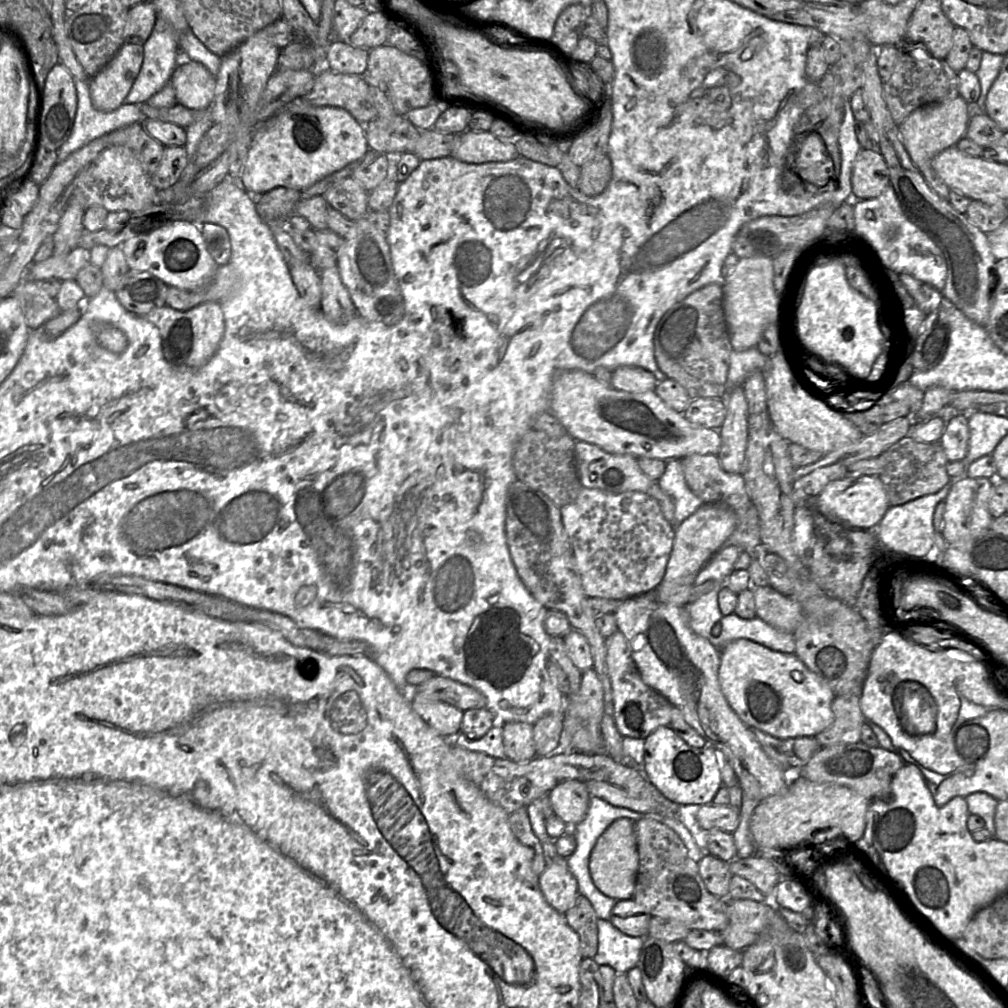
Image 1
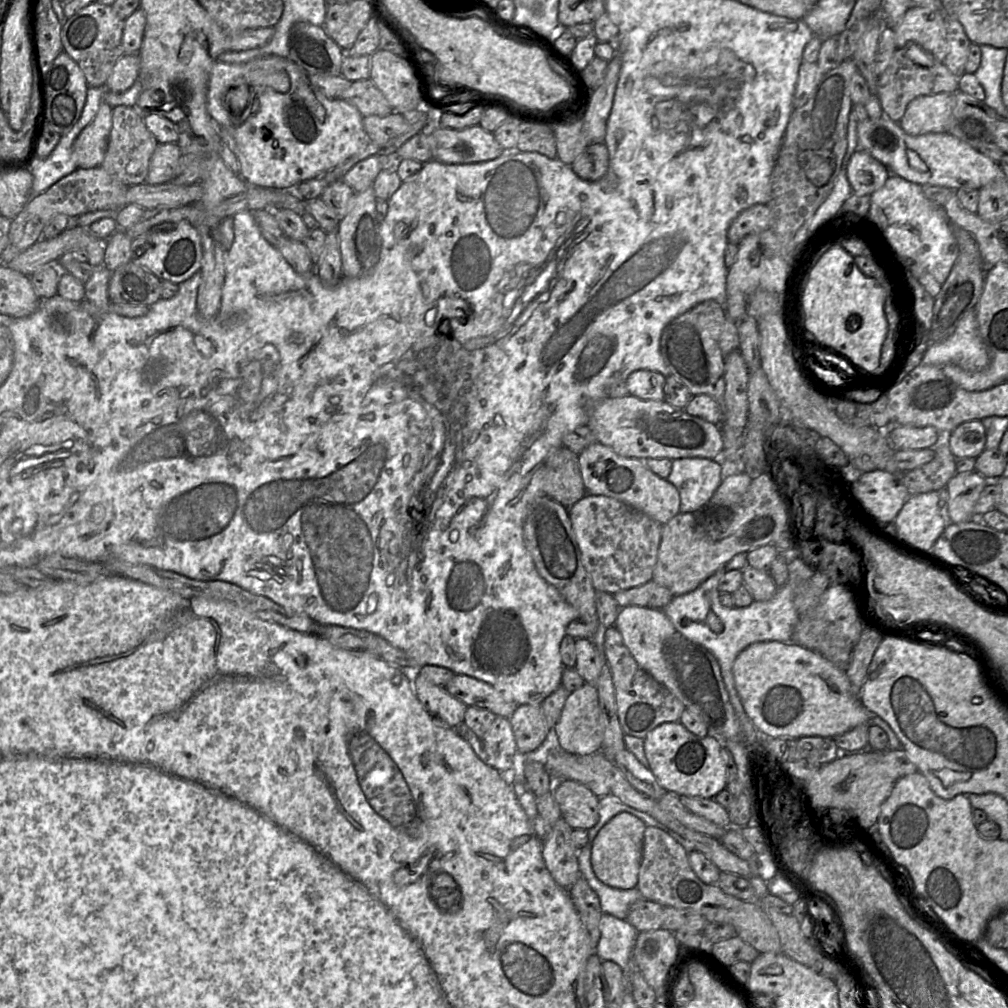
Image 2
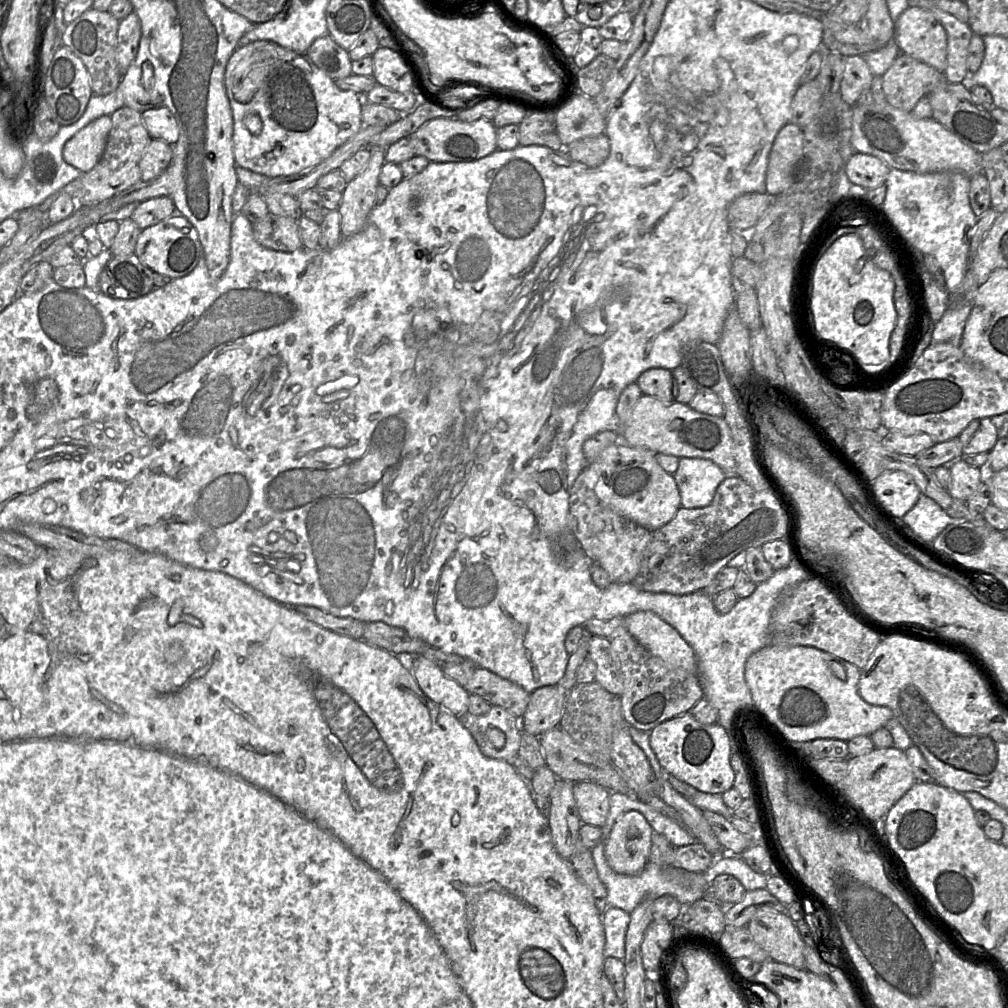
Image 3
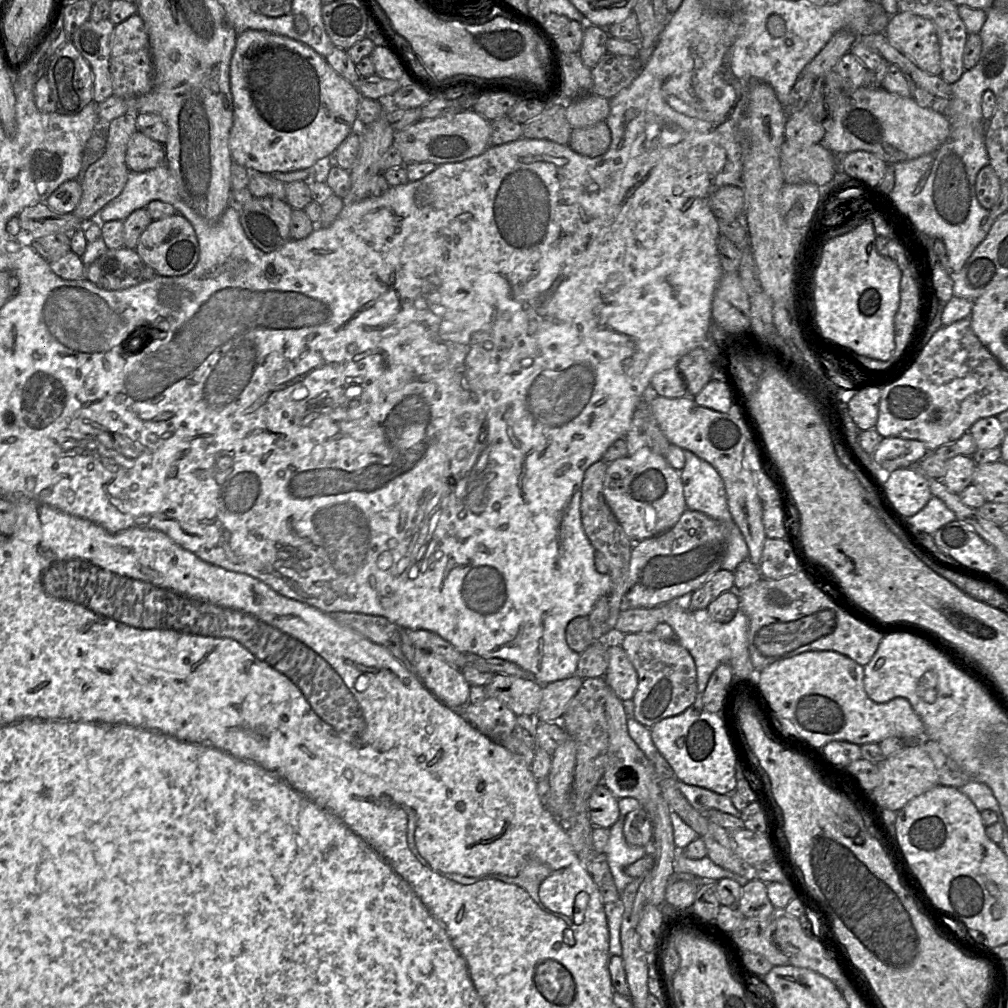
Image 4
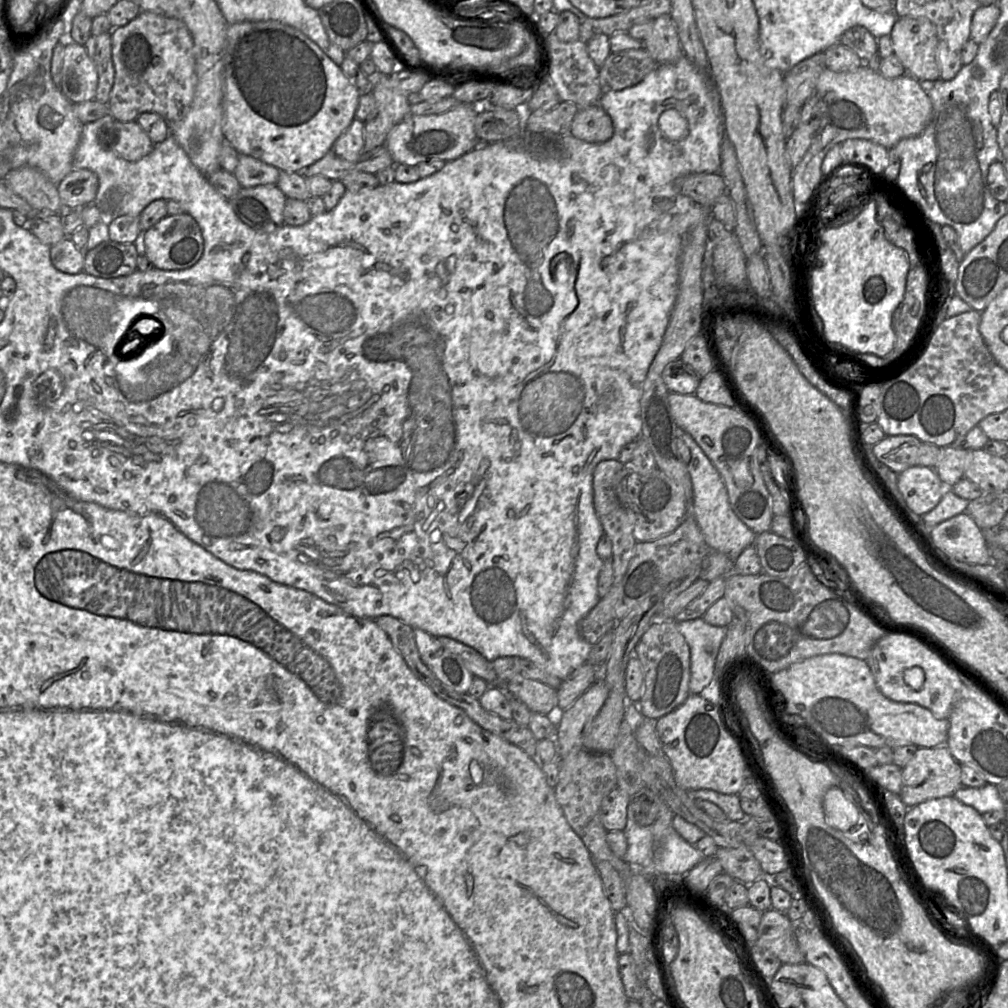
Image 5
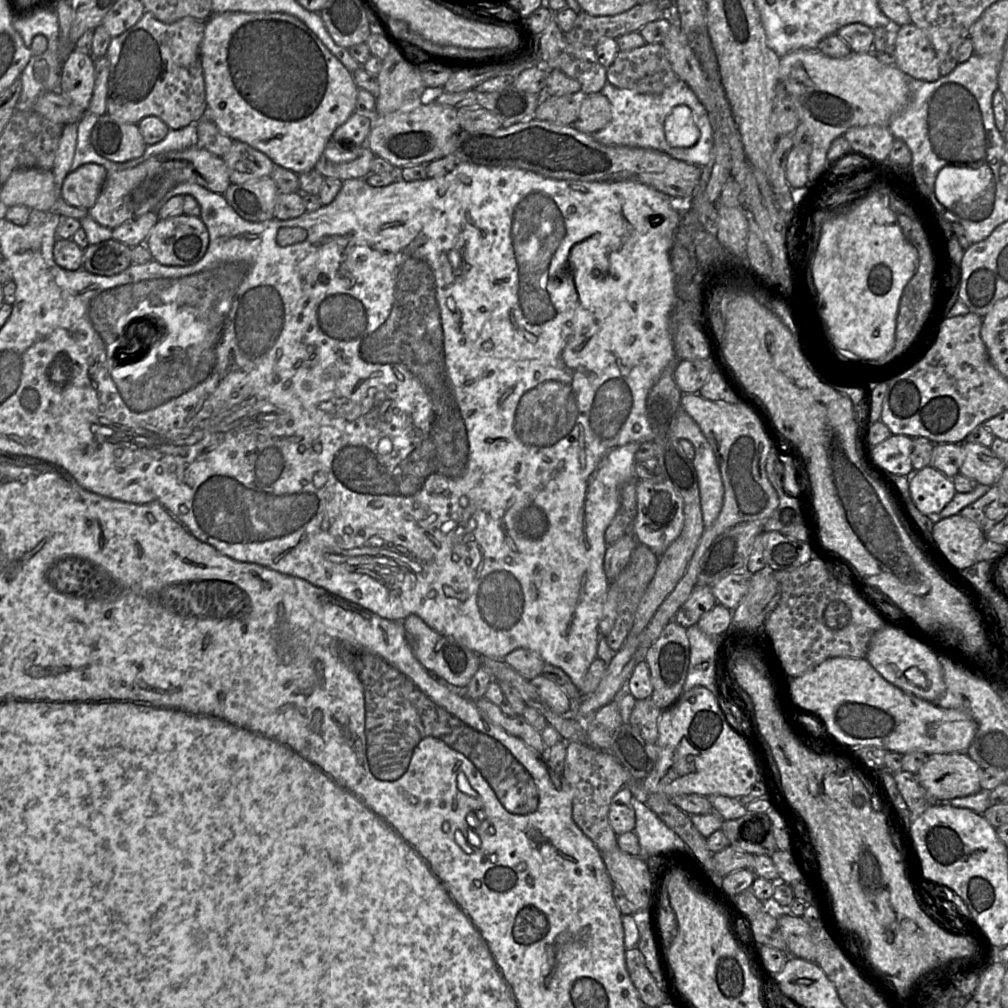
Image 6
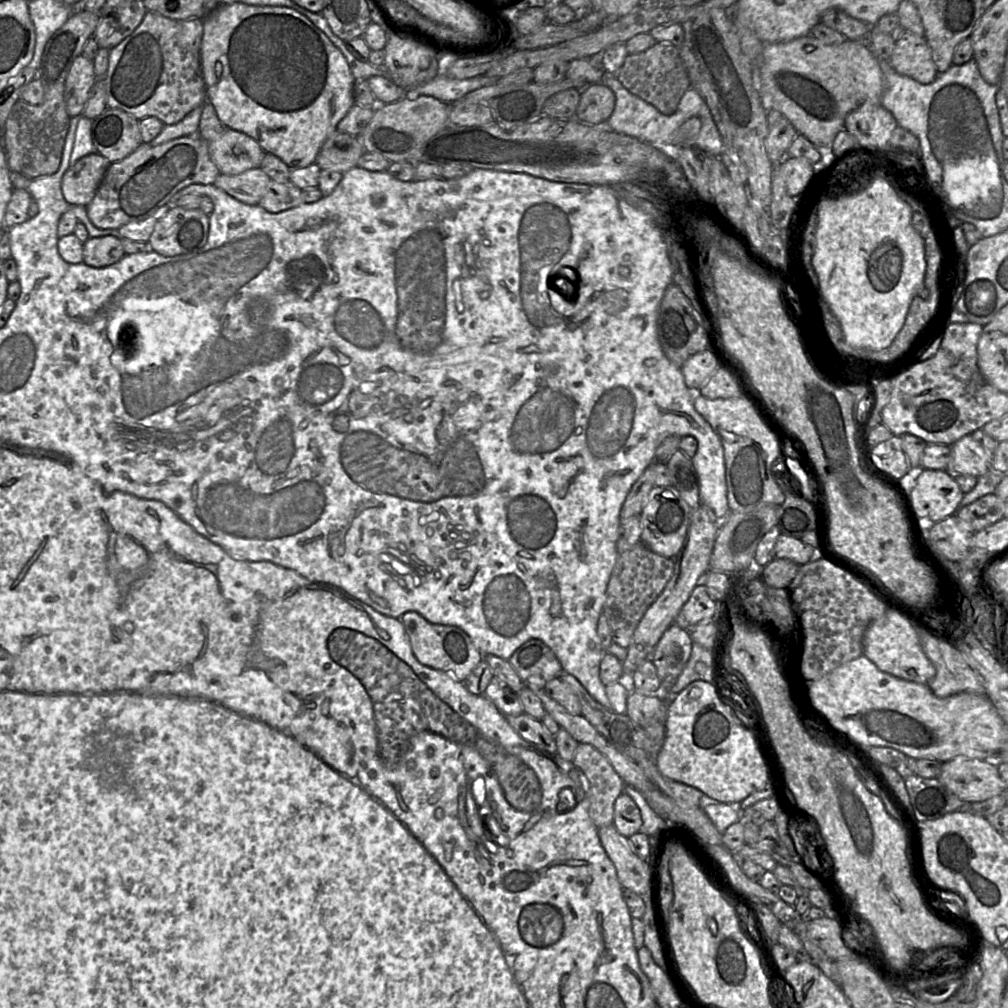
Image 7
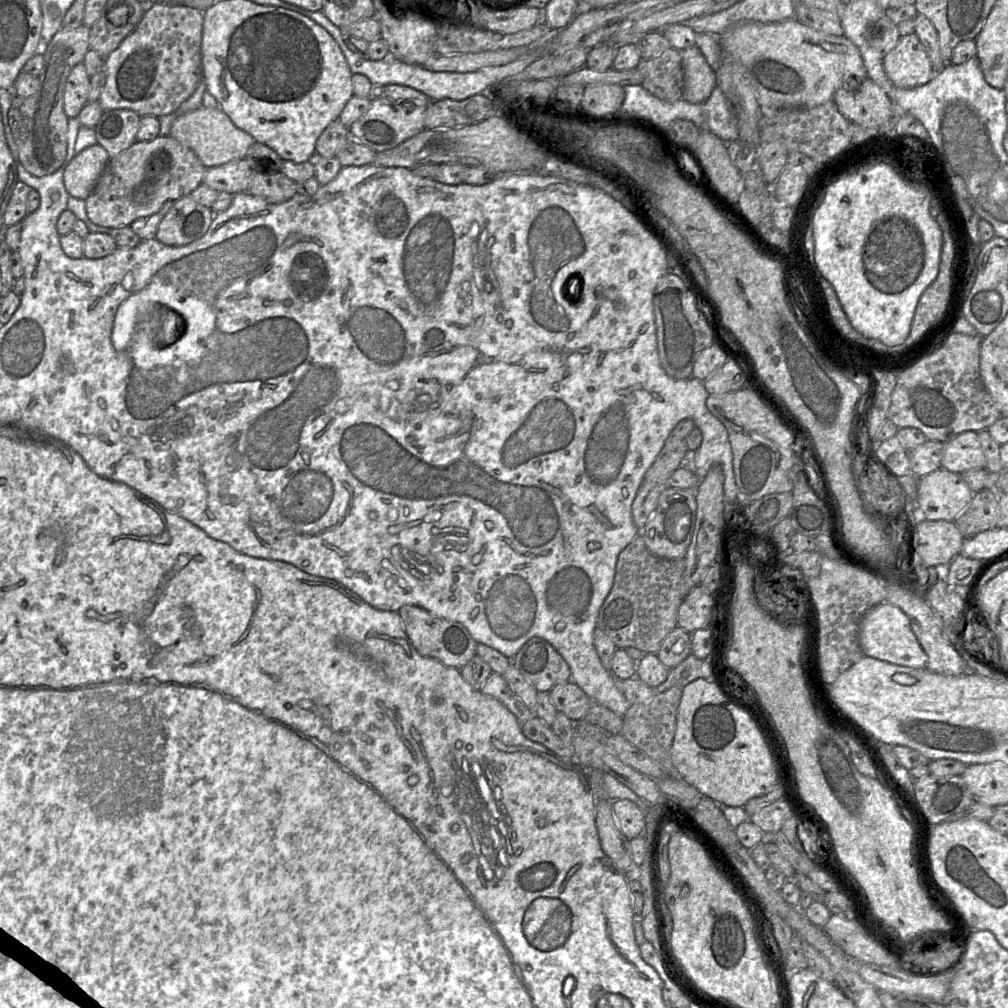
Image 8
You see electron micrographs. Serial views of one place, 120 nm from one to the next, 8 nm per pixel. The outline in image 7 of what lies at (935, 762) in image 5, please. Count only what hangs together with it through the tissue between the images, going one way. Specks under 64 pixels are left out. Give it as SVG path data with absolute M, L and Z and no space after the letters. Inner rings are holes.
M958 756L943 762L938 780L965 803L982 802L999 794L1007 788L998 773L998 765L980 759Z

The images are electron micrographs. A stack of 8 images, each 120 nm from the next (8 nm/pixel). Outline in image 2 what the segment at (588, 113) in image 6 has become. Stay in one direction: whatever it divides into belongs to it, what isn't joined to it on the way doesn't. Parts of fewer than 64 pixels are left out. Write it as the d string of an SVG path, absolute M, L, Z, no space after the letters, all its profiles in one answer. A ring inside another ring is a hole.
M604 142L590 144L571 164L582 180L596 182L608 171L609 152Z

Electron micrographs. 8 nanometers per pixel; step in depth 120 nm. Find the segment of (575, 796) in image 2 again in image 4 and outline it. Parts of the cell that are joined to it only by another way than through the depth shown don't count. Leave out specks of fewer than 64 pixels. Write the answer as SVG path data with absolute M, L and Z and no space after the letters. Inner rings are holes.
M604 784L595 787L588 801L589 818L593 827L610 829L619 818L618 800Z

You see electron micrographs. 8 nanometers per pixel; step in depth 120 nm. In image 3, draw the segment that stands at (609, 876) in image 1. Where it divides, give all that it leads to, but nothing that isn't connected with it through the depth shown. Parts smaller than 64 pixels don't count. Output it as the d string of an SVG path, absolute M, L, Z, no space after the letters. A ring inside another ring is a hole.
M637 811L620 815L604 848L610 868L629 876L642 872L649 859L653 831L646 818Z

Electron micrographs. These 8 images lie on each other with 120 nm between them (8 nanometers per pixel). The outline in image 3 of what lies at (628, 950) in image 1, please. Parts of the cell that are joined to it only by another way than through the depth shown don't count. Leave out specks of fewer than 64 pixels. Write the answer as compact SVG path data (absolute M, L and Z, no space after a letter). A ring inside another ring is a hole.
M608 907L602 915L605 933L604 956L623 960L625 938L630 923L629 913L615 907Z

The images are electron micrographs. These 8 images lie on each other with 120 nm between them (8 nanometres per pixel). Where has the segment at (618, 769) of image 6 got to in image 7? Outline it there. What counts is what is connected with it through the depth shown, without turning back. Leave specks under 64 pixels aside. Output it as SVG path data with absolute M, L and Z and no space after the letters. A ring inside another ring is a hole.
M578 743L572 763L581 770L590 784L589 816L599 829L613 824L614 803L624 793L624 782L611 766L607 758L590 744Z

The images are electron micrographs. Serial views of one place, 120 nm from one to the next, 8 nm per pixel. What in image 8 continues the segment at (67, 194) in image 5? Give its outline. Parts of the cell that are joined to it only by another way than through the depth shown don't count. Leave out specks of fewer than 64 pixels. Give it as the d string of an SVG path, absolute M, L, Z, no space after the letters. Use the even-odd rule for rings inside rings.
M98 143L75 155L63 176L69 196L86 200L110 159L108 152Z

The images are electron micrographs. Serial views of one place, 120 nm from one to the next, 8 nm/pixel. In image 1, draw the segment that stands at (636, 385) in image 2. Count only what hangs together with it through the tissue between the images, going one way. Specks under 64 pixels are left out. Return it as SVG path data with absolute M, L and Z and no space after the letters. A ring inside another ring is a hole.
M620 366L612 371L612 376L615 389L631 393L655 391L659 383L653 373L634 366Z

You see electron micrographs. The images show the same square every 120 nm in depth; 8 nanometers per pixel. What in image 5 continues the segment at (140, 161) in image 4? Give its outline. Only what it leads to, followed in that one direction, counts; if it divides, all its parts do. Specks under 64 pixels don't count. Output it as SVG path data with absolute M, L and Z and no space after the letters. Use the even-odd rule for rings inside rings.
M110 115L98 133L98 142L105 150L118 157L135 162L148 155L154 148L153 142L136 121L119 122Z

